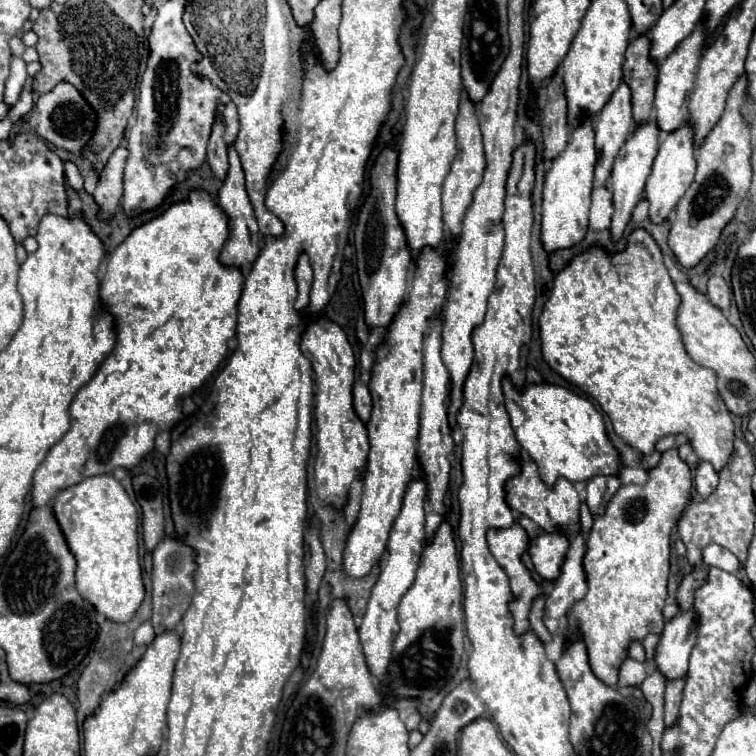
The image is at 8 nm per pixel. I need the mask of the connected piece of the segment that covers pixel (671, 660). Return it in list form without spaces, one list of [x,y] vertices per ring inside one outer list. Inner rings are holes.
[[[680,611],[666,621],[656,651],[656,665],[668,679],[686,675],[692,643],[696,643],[696,613]]]

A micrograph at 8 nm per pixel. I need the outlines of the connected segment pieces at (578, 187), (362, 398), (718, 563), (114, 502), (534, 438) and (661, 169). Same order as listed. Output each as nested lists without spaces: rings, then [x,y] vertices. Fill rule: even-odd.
[[[586,117],[570,133],[566,149],[552,159],[552,165],[544,179],[544,203],[542,203],[542,243],[546,251],[556,251],[580,243],[588,229],[588,209],[590,193],[596,167],[596,145],[594,145],[594,125]]]
[[[356,383],[354,385],[354,409],[358,413],[358,417],[366,423],[370,419],[370,411],[372,411],[372,397],[370,391],[364,383]]]
[[[710,543],[702,549],[702,563],[706,567],[718,567],[728,573],[736,573],[740,569],[740,561],[736,559],[736,555],[716,543]]]
[[[112,475],[88,477],[54,497],[54,515],[76,557],[76,589],[110,621],[130,621],[144,599],[138,559],[138,511]]]
[[[508,375],[502,379],[502,391],[514,435],[520,447],[538,465],[540,477],[548,487],[552,487],[558,477],[576,483],[588,481],[594,475],[620,473],[618,451],[606,437],[602,415],[588,399],[550,383],[526,383],[522,389],[516,389]]]
[[[684,123],[676,131],[668,133],[666,139],[660,143],[658,155],[652,165],[652,173],[646,183],[646,199],[650,201],[650,221],[660,223],[664,221],[670,211],[676,207],[678,199],[686,193],[688,185],[694,179],[696,173],[696,157],[694,157],[694,127],[690,123]]]

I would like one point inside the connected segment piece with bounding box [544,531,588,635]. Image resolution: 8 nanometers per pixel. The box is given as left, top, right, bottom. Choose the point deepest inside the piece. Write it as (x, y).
(571, 585)

